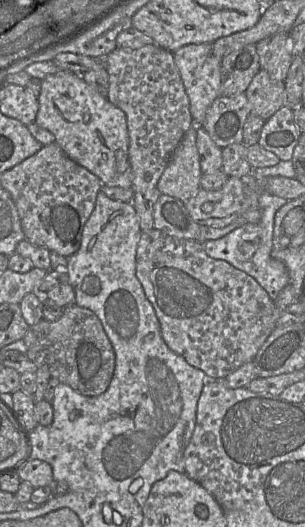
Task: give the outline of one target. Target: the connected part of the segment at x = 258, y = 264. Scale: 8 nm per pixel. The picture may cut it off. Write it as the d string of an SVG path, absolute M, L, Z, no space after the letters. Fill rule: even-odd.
M259 190L258 204L261 211L259 223L244 224L219 239L207 240L203 243L203 248L208 256L224 260L238 270L253 277L273 301L289 280L285 264L271 256L274 216L277 210L287 201L289 200L272 195L264 190Z

